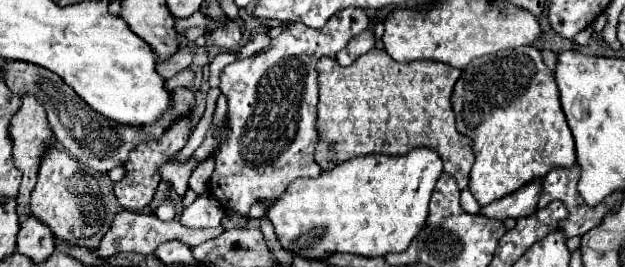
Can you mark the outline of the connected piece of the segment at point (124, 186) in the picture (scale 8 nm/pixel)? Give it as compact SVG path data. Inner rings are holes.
M180 117L180 119L176 119L176 121L166 129L166 133L164 133L160 139L152 139L152 141L148 141L148 143L146 143L146 141L144 141L144 143L138 143L138 145L130 151L128 161L124 163L126 175L124 175L124 179L122 179L120 183L114 185L116 199L118 199L118 203L120 203L124 209L140 211L140 209L144 209L144 207L152 201L152 197L154 197L154 193L156 193L156 187L158 187L158 183L162 181L162 177L160 177L160 167L162 167L162 163L170 161L170 159L188 143L188 139L190 139L190 135L192 135L192 129L194 129L192 117Z

